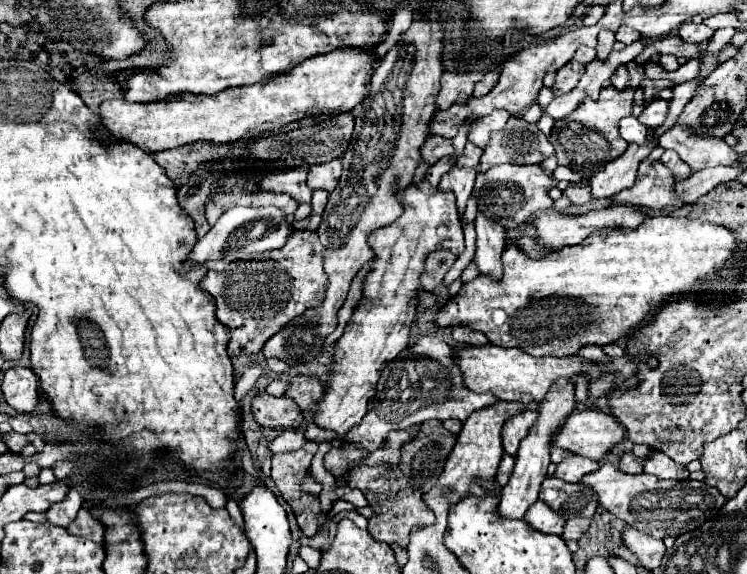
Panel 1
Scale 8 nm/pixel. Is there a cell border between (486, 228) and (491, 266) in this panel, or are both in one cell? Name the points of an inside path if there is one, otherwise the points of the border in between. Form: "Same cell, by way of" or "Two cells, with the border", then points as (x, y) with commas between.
Same cell, by way of (497, 251)

